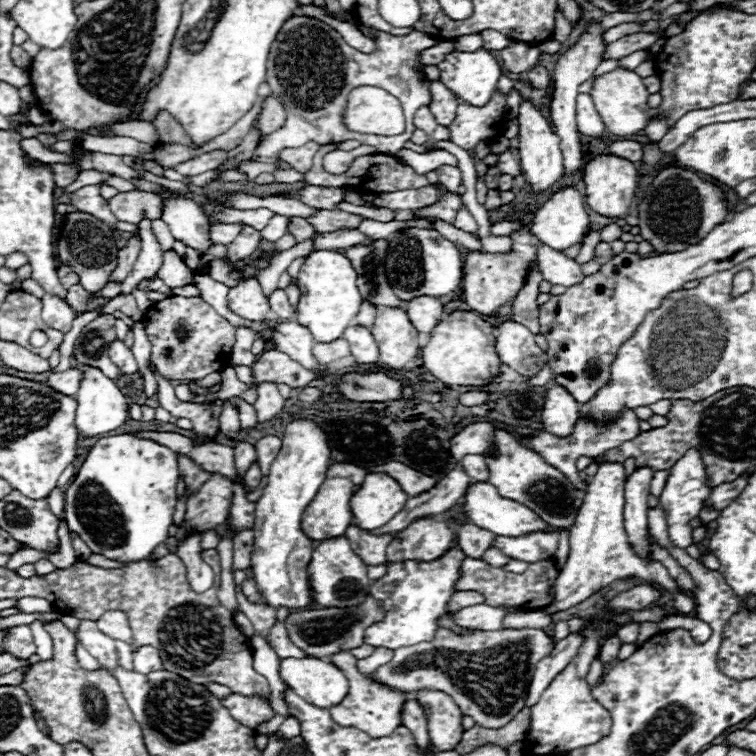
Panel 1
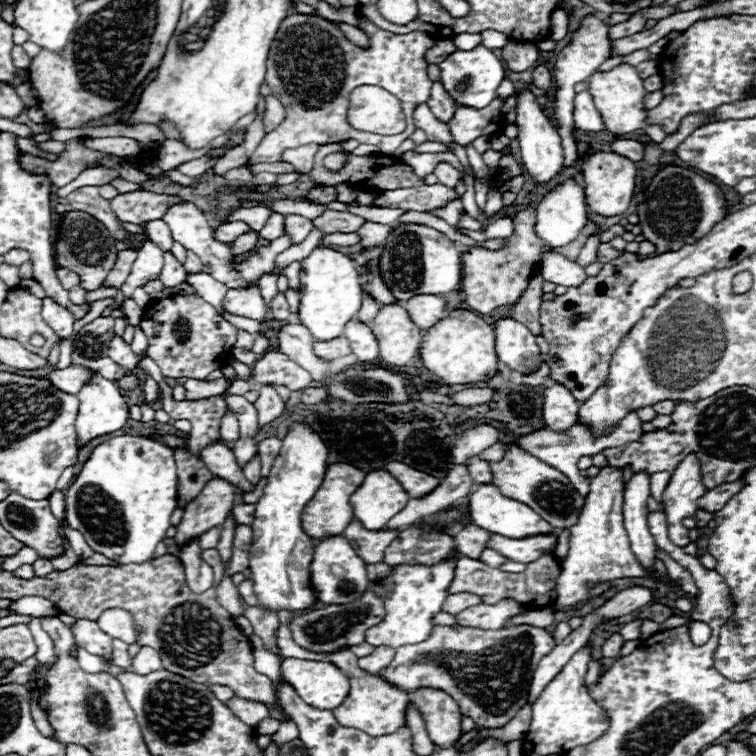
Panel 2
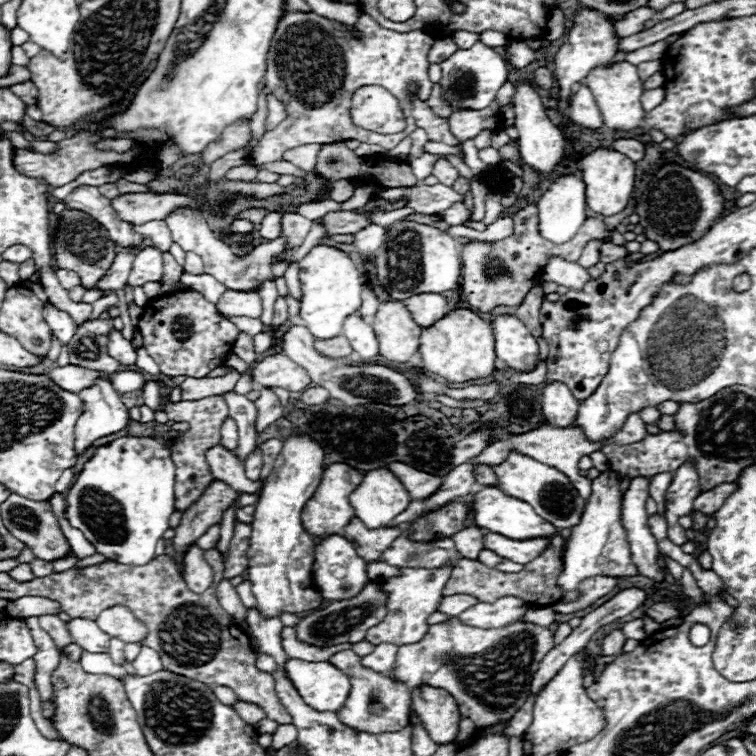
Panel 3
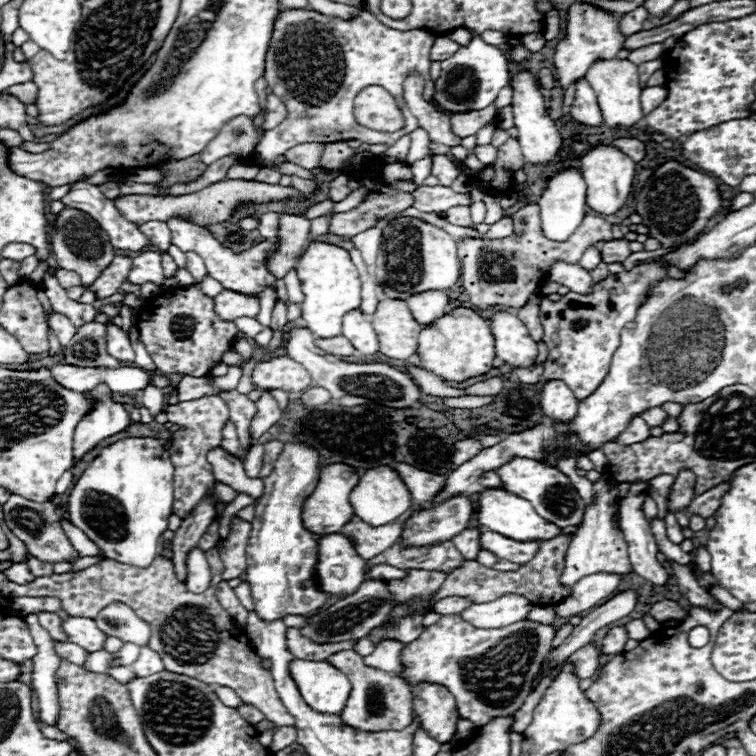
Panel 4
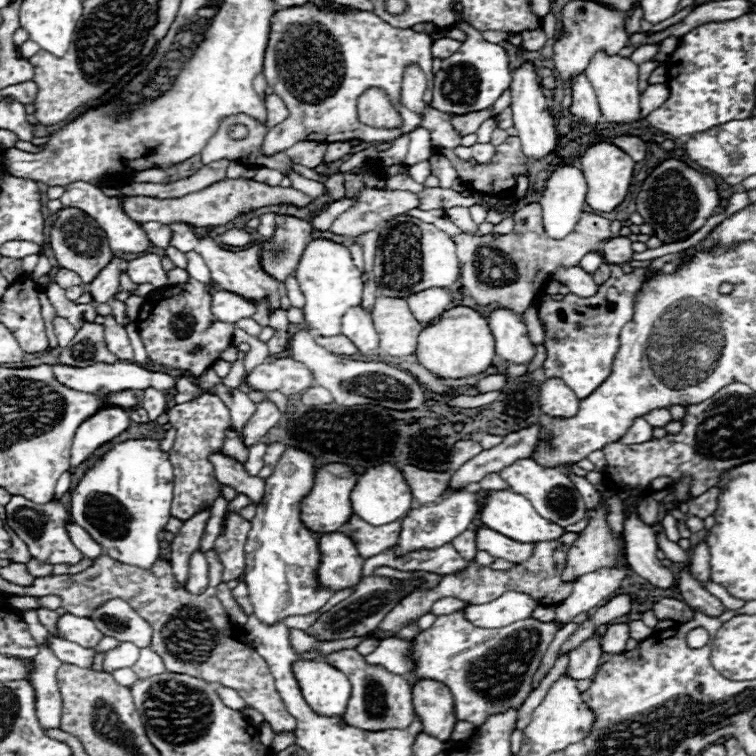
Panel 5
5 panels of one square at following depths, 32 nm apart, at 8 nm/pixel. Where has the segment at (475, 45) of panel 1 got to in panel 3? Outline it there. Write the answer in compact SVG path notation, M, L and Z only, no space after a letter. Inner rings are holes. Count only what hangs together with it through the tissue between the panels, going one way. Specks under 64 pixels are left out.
M466 31L455 32L451 34L450 37L460 49L468 49L480 40L479 34Z

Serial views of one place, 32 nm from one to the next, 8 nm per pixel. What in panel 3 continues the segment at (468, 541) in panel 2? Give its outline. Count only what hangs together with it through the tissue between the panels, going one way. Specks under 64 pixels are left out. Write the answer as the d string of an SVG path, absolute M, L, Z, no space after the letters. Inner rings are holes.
M468 526L468 528L462 528L460 532L456 532L456 536L452 536L452 540L456 542L456 550L464 558L476 560L478 554L484 550L484 536L486 536L486 532L482 528Z

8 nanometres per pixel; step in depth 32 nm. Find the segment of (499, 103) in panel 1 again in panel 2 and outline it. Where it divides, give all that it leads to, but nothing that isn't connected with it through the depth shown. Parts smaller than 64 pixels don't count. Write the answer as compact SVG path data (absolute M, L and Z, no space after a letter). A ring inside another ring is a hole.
M496 96L488 108L456 108L450 120L450 132L456 144L468 146L480 136L496 136L502 130L502 106L504 102Z

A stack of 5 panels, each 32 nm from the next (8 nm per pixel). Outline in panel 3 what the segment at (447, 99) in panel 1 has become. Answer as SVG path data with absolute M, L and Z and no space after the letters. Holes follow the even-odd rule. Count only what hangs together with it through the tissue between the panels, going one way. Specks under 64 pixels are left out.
M434 84L434 88L432 88L432 94L430 94L430 98L428 98L428 102L426 102L434 112L436 112L436 116L444 116L444 118L450 118L452 116L452 108L448 108L448 102L444 100L444 96L442 96L442 92L440 92L440 84Z

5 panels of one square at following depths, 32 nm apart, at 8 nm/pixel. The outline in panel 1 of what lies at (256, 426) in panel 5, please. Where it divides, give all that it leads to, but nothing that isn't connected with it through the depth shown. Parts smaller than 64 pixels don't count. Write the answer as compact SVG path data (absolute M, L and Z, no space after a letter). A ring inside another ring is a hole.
M264 382L264 384L258 384L256 390L258 390L258 400L254 402L254 408L256 408L256 414L258 414L260 422L270 420L278 412L282 412L284 398L278 392L278 384Z

